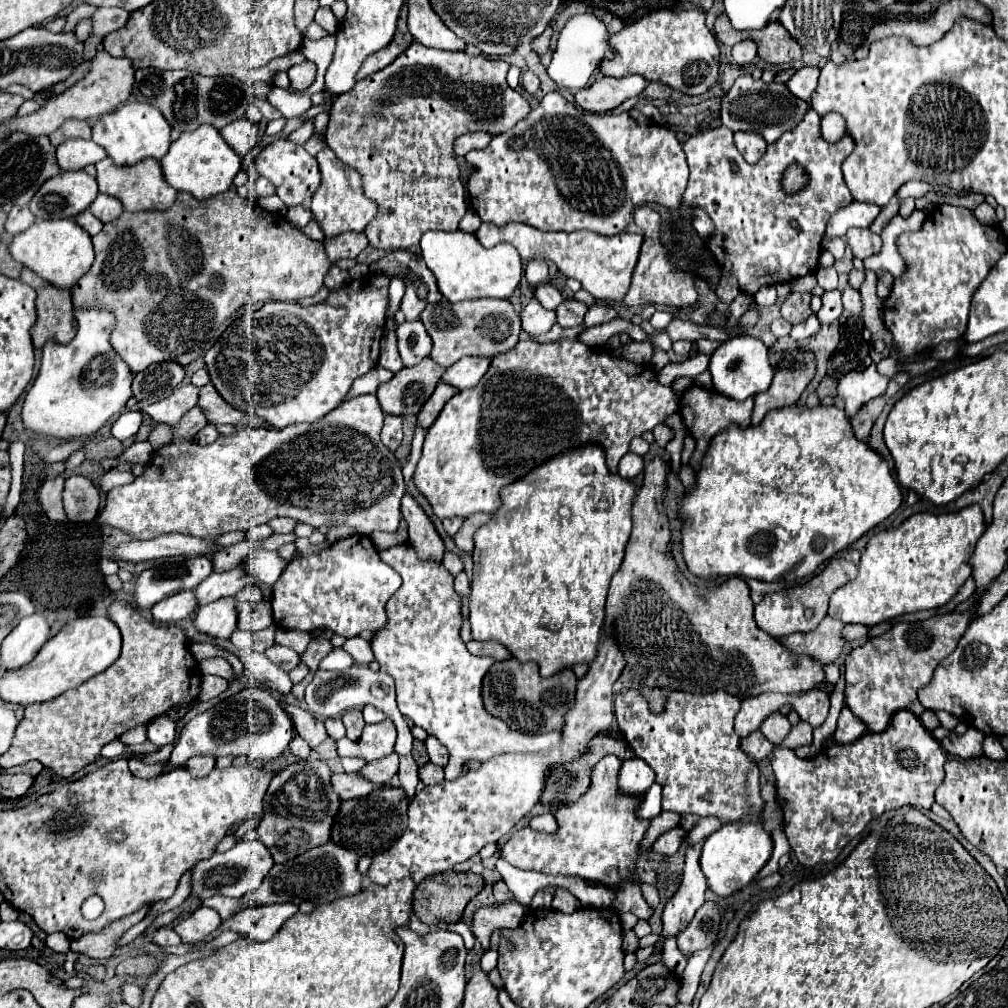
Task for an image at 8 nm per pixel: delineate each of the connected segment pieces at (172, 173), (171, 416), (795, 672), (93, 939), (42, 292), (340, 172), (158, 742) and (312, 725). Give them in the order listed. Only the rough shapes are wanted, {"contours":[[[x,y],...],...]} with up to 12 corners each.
{"contours":[[[217,128],[183,132],[165,180],[199,200],[231,188],[241,158]],[[183,384],[169,398],[143,410],[155,422],[177,426],[199,400],[199,388]],[[653,458],[607,596],[613,690],[801,694],[827,664],[757,628],[743,578],[683,582]],[[149,908],[121,918],[97,934],[71,940],[71,952],[111,958],[119,938],[145,918]],[[29,268],[21,282],[37,292],[35,348],[71,342],[77,332],[71,292]],[[329,148],[309,204],[325,236],[363,232],[377,206]],[[167,716],[147,726],[147,738],[165,746],[175,738],[175,722]],[[283,706],[299,736],[317,748],[329,738],[321,720],[299,706]]]}

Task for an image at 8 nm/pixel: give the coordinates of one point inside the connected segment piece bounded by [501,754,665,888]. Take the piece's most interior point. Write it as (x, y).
(598, 839)

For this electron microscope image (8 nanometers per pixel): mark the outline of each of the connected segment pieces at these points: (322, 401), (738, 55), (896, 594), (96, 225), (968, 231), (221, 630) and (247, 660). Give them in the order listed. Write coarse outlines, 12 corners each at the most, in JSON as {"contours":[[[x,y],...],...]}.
{"contours":[[[389,282],[269,302],[207,350],[273,428],[315,422],[379,362]],[[743,40],[731,48],[731,56],[741,66],[755,62],[757,46]],[[979,504],[875,534],[829,616],[875,626],[971,576]],[[87,210],[79,214],[77,224],[95,236],[101,232],[103,222]],[[945,204],[901,234],[883,304],[901,360],[963,338],[1007,250]],[[235,598],[203,606],[195,628],[229,638],[237,628]],[[239,650],[245,672],[231,692],[261,684],[283,696],[293,684],[265,654]]]}

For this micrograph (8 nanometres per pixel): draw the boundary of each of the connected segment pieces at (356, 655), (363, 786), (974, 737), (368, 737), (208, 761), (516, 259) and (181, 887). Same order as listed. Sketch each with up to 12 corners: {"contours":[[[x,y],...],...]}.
{"contours":[[[361,636],[343,646],[353,656],[355,664],[369,664],[373,650]],[[331,774],[343,800],[367,796],[375,784],[357,774]],[[969,726],[965,734],[943,738],[949,754],[967,760],[983,754],[979,730]],[[365,724],[359,738],[367,760],[393,752],[395,724]],[[199,754],[187,764],[193,776],[205,776],[215,766],[215,756]],[[427,232],[427,268],[449,302],[503,298],[523,265],[511,244]],[[191,870],[181,877],[174,895],[156,902],[148,914],[179,907],[191,892]]]}

